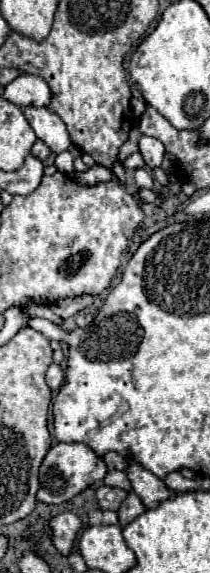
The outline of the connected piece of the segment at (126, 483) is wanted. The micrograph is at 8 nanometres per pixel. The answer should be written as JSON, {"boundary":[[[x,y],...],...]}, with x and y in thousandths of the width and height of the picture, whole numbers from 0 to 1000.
{"boundary":[[[562,820],[514,824],[495,845],[514,845],[514,848],[552,848],[552,852],[581,852],[581,855],[619,855],[619,838],[610,838],[610,831],[600,831],[590,824],[562,824]]]}

